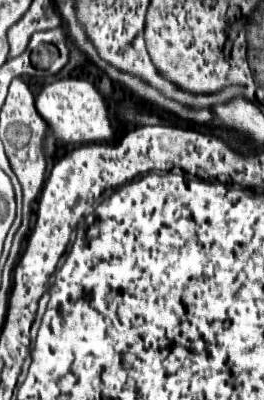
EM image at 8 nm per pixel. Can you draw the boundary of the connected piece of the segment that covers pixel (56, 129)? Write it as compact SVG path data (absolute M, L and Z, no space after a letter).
M64 78L46 85L36 97L36 109L48 123L48 129L62 145L108 143L114 139L114 127L102 93L81 78Z

